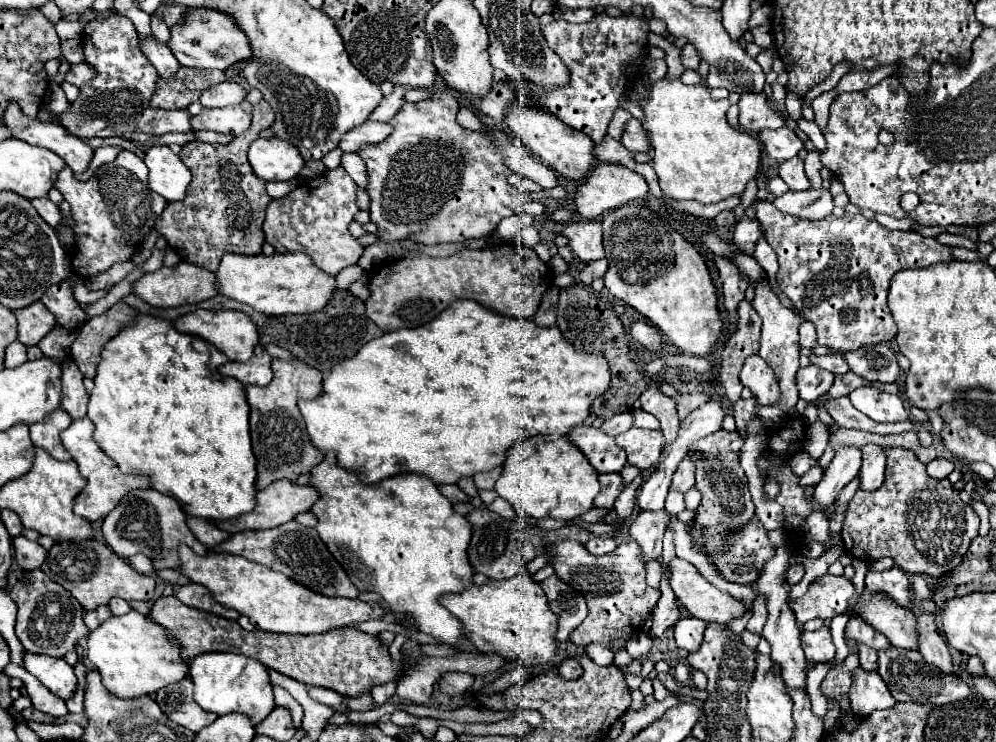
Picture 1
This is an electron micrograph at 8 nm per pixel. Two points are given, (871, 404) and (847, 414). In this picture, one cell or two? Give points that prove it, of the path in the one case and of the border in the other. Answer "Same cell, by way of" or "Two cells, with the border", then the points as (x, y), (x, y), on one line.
Two cells, with the border (848, 396), (851, 403), (861, 413), (873, 419), (873, 421), (896, 423), (910, 418)

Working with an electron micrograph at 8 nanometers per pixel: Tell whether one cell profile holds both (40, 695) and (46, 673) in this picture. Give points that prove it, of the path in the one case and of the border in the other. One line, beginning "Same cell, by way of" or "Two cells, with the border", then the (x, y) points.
Two cells, with the border (23, 666), (31, 675), (37, 677), (51, 693), (66, 700)

